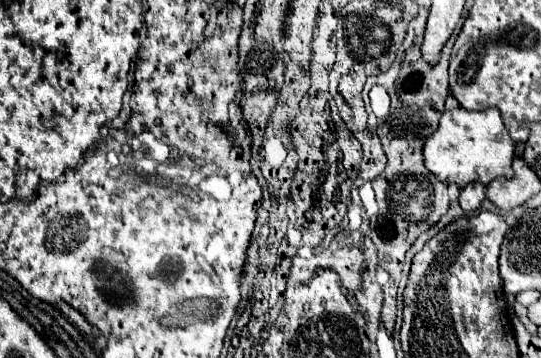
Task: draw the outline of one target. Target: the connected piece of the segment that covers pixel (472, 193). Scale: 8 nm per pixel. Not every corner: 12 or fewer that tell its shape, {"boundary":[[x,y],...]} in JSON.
{"boundary":[[485,185],[461,189],[459,203],[463,211],[479,209],[485,199]]}

